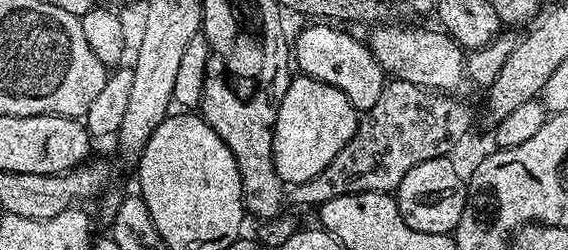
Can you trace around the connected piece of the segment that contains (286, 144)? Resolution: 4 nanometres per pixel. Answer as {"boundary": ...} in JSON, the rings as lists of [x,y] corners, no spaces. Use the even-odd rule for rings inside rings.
{"boundary":[[[301,73],[295,74],[284,93],[284,101],[280,101],[272,141],[274,168],[283,184],[303,183],[323,171],[356,133],[359,118],[359,112],[340,89]]]}

